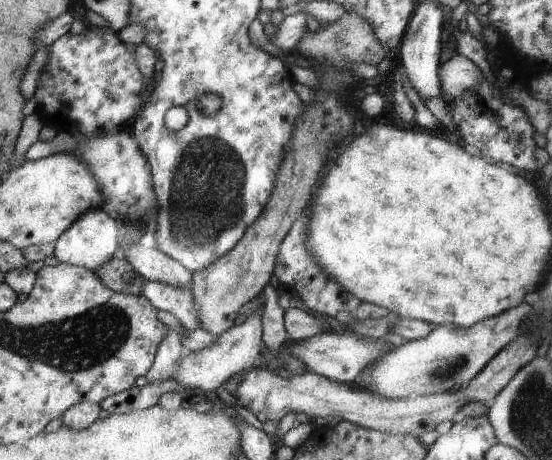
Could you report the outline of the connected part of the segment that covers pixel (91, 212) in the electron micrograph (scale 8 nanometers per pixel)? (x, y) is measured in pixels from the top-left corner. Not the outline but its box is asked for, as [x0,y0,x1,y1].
[53,206,119,271]

